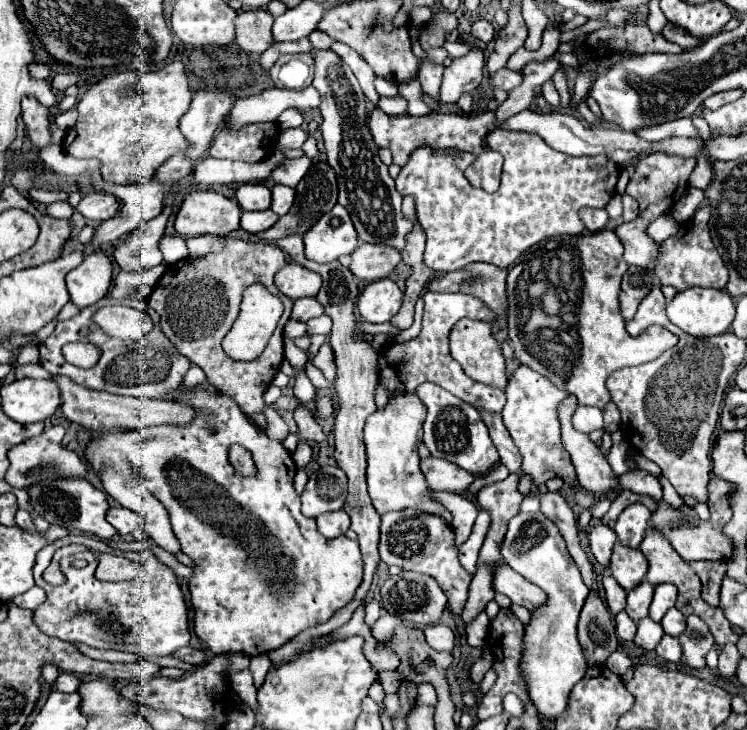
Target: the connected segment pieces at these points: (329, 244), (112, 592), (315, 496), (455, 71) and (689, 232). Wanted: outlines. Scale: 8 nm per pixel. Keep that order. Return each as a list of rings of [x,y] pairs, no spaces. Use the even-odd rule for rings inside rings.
[[[336,204],[332,212],[324,214],[306,234],[304,234],[306,258],[314,262],[334,262],[340,256],[356,250],[356,230],[346,208]]]
[[[66,536],[64,540],[56,540],[44,546],[38,552],[34,566],[34,582],[46,592],[46,602],[34,610],[34,624],[48,636],[56,636],[66,642],[84,642],[92,648],[112,648],[122,652],[138,654],[140,658],[150,656],[172,656],[178,648],[190,642],[188,630],[188,614],[182,590],[176,582],[174,572],[156,560],[150,550],[142,552],[116,552],[102,544],[96,538],[88,536]],[[68,544],[84,544],[92,548],[90,552],[82,552],[74,558],[82,558],[88,562],[86,568],[76,570],[70,566],[72,558],[62,560],[62,574],[66,582],[62,586],[50,586],[42,580],[42,572],[46,570],[46,558]],[[94,552],[106,552],[124,556],[140,566],[140,572],[130,582],[96,582],[94,570],[98,566],[98,556]]]
[[[322,466],[310,474],[302,494],[302,514],[316,518],[340,510],[346,500],[346,474],[338,466]]]
[[[470,44],[470,52],[462,58],[454,58],[452,64],[444,70],[440,102],[456,104],[460,94],[476,90],[482,78],[484,78],[484,50],[476,44]]]
[[[702,204],[694,218],[688,220],[684,226],[680,226],[680,232],[676,236],[670,236],[662,242],[662,258],[656,266],[656,276],[662,284],[674,286],[678,292],[702,286],[702,288],[718,288],[724,290],[728,282],[728,268],[724,262],[720,262],[720,254],[716,252],[716,246],[712,244],[710,230],[708,230],[708,218],[710,218],[708,204]]]

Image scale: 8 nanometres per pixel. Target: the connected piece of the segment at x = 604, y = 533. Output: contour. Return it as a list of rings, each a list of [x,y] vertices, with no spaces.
[[[596,522],[590,530],[588,530],[588,540],[590,540],[590,548],[592,548],[592,554],[594,558],[602,564],[602,566],[608,566],[610,564],[610,554],[612,554],[612,546],[616,542],[616,532],[602,524],[602,522]]]

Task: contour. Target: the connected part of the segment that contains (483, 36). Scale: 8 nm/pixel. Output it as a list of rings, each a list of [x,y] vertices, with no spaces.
[[[478,20],[474,26],[472,26],[472,36],[476,38],[476,40],[480,40],[480,42],[492,42],[494,40],[494,26],[492,26],[492,22],[488,22],[488,20]]]

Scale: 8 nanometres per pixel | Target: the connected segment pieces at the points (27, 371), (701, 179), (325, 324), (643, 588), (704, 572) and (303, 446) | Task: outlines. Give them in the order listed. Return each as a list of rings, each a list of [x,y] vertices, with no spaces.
[[[27,364],[26,366],[16,366],[16,379],[51,379],[53,376],[41,366],[41,364]]]
[[[698,158],[698,166],[696,166],[696,170],[692,172],[692,176],[690,176],[690,186],[706,188],[706,186],[708,186],[708,180],[710,180],[710,166],[708,166],[708,158],[704,158],[704,160],[700,160],[700,158]]]
[[[318,316],[306,322],[309,335],[330,335],[332,320],[328,316]]]
[[[644,580],[644,582],[640,582],[636,588],[632,588],[632,590],[628,592],[626,614],[628,614],[634,622],[638,622],[638,620],[642,620],[642,618],[648,616],[648,606],[650,606],[650,602],[652,602],[652,590],[654,590],[654,588]]]
[[[692,562],[690,566],[702,580],[702,598],[710,606],[718,607],[722,578],[726,576],[726,564],[724,562]]]
[[[300,442],[298,448],[296,448],[296,452],[294,452],[292,456],[294,456],[296,466],[298,466],[298,468],[304,468],[304,466],[312,460],[312,448],[308,446],[308,442]]]

